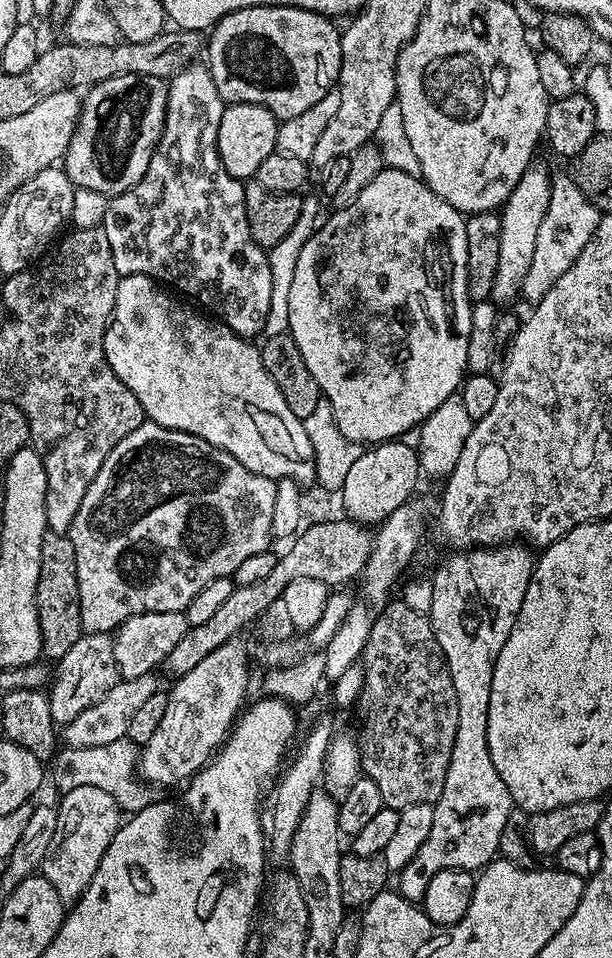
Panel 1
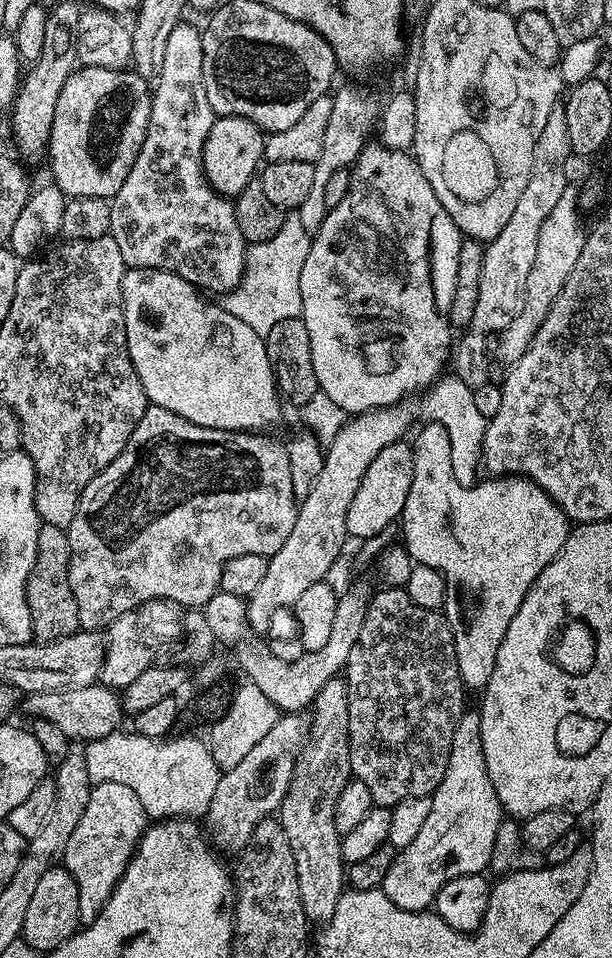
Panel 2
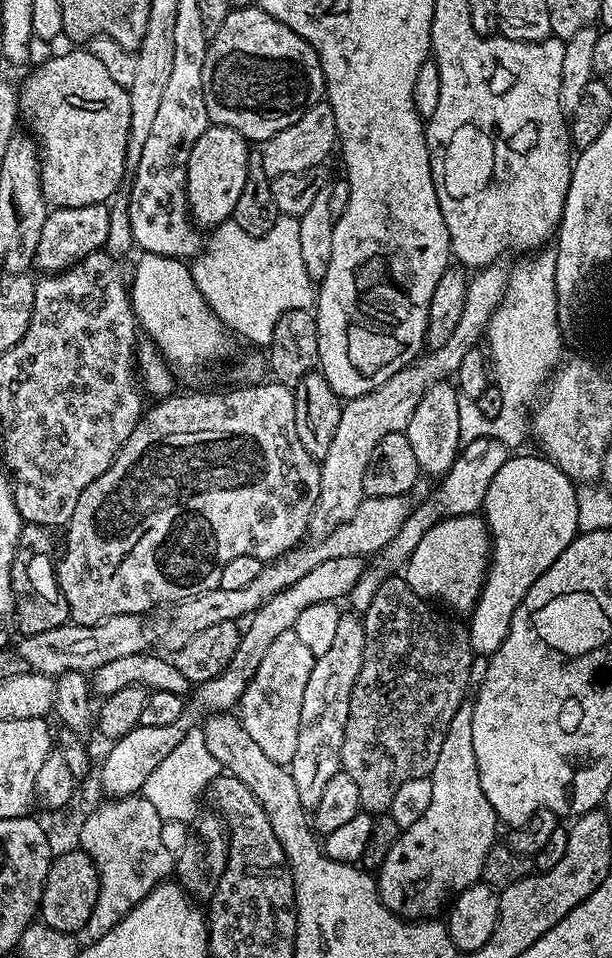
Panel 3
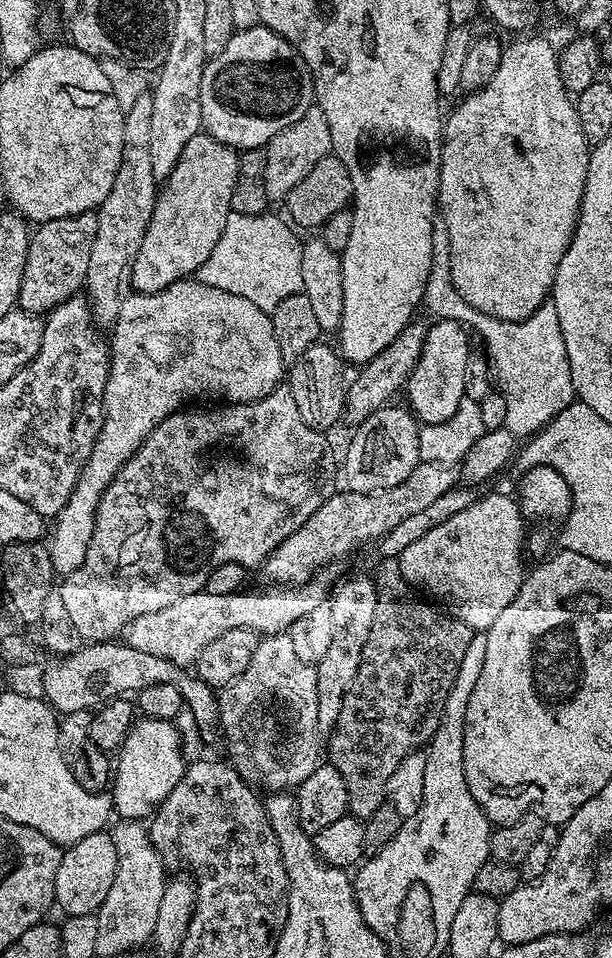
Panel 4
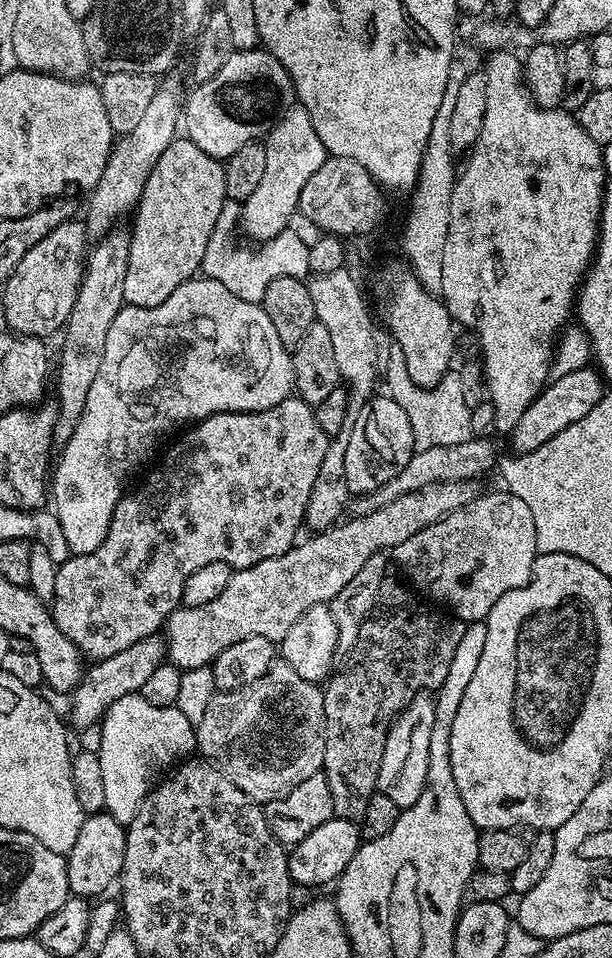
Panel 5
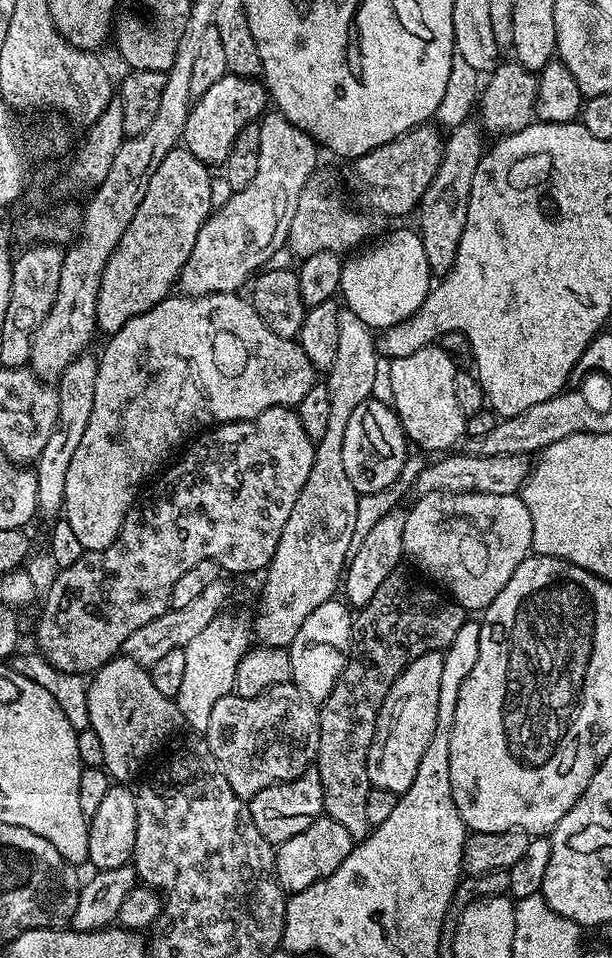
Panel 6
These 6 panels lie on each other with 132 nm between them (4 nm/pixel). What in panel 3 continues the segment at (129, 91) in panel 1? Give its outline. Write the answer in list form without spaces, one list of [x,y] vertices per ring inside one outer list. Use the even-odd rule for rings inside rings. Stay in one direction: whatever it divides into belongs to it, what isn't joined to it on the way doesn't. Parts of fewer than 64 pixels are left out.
[[[90,50],[84,52],[64,52],[61,56],[52,56],[45,64],[40,64],[24,80],[24,85],[19,85],[20,93],[20,114],[26,121],[31,135],[35,136],[40,146],[40,177],[42,178],[42,194],[52,208],[81,208],[91,204],[103,204],[111,201],[117,195],[120,183],[124,180],[124,171],[129,167],[126,162],[126,146],[128,145],[128,135],[130,134],[130,98],[127,88],[118,86],[114,78],[110,78],[106,66],[94,58]]]

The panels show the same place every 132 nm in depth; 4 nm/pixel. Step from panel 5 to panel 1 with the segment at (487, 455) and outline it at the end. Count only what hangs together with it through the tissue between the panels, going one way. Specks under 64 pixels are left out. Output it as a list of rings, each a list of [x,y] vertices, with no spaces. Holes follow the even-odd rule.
[[[107,632],[83,633],[78,642],[70,646],[54,668],[48,690],[51,718],[58,726],[73,721],[84,709],[88,709],[108,695],[120,681],[113,656],[114,638]]]

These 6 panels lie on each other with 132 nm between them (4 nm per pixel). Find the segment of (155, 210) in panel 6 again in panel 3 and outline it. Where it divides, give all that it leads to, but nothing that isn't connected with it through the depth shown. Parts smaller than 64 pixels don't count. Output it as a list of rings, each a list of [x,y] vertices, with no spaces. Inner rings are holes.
[[[212,124],[204,131],[202,138],[194,142],[194,150],[190,150],[186,186],[188,208],[192,211],[193,221],[201,229],[212,230],[231,217],[234,206],[242,195],[242,186],[246,186],[249,151],[249,141],[238,134],[238,130],[221,124]]]

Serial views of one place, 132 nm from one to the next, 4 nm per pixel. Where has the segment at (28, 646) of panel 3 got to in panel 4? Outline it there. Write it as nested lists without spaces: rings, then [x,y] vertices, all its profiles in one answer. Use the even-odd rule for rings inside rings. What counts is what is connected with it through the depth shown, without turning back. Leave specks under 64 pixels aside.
[[[312,578],[299,586],[289,588],[268,586],[265,592],[195,592],[162,610],[154,610],[150,614],[134,618],[134,622],[130,622],[126,629],[126,642],[134,646],[134,650],[154,654],[154,658],[166,658],[166,662],[192,666],[195,665],[198,654],[202,654],[202,649],[209,642],[214,642],[218,634],[226,634],[226,630],[249,628],[261,637],[287,633],[292,624],[302,618],[302,614],[310,614],[314,606],[325,603],[330,588],[316,579]]]

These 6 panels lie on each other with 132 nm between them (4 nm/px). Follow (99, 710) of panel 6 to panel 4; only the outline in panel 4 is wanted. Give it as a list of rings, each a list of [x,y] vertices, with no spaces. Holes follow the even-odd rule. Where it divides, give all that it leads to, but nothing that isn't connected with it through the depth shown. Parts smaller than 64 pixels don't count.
[[[140,718],[133,723],[118,751],[114,756],[114,775],[110,781],[110,795],[115,815],[121,821],[139,820],[151,817],[152,813],[160,807],[161,802],[178,786],[184,776],[186,759],[183,747],[180,745],[180,734],[175,723],[171,720],[149,720]]]

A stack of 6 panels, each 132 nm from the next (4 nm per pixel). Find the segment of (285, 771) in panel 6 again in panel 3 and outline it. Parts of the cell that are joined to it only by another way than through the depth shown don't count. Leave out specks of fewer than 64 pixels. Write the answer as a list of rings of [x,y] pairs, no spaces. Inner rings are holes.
[[[296,631],[281,634],[273,644],[273,651],[267,652],[262,662],[268,668],[281,668],[284,672],[257,671],[250,686],[242,694],[238,705],[240,724],[258,742],[270,762],[291,765],[294,750],[298,750],[298,722],[302,718],[302,694],[306,694],[306,682],[310,682],[310,670],[314,657],[307,646],[302,646]],[[296,663],[296,672],[288,672]]]

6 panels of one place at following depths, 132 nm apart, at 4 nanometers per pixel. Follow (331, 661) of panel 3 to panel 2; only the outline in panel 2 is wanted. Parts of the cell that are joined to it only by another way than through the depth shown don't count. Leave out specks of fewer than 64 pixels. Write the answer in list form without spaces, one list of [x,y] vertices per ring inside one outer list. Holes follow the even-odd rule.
[[[332,679],[322,686],[310,707],[310,723],[289,792],[281,802],[278,819],[282,830],[286,830],[290,850],[294,850],[302,910],[313,925],[322,926],[332,917],[338,898],[346,890],[346,865],[340,845],[342,834],[334,826],[334,806],[338,806],[338,794],[342,794],[342,786],[346,786],[352,776],[348,745],[348,686],[343,679]]]

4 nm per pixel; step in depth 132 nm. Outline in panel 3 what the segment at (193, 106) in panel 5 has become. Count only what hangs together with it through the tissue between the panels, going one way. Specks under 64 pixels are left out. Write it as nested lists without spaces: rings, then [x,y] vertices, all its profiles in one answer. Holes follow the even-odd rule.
[[[249,6],[246,8],[232,8],[223,20],[219,21],[220,28],[215,33],[211,33],[208,41],[208,53],[206,54],[206,62],[202,70],[202,90],[206,98],[206,110],[208,118],[212,124],[221,124],[227,128],[238,130],[238,134],[242,134],[244,139],[249,142],[263,142],[271,138],[274,134],[278,134],[278,130],[286,130],[286,126],[294,126],[294,122],[298,122],[298,118],[302,118],[305,108],[313,103],[315,92],[318,94],[324,92],[324,71],[320,69],[320,54],[315,48],[311,48],[305,40],[302,39],[299,32],[290,30],[280,20],[275,20],[267,10],[259,6]]]

